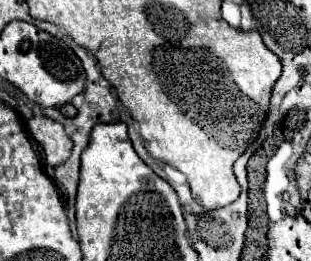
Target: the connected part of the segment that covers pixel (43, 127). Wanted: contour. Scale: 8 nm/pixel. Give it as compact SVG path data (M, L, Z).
M41 114L41 116L31 116L27 120L27 128L29 128L31 136L41 144L41 148L45 152L45 162L49 166L59 166L61 162L65 162L69 158L73 142L65 134L65 130L59 122Z

